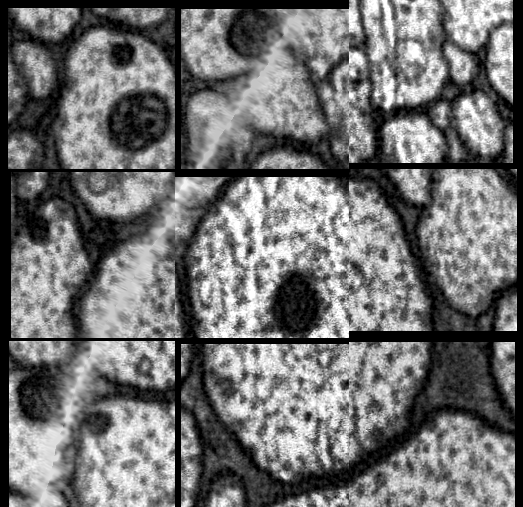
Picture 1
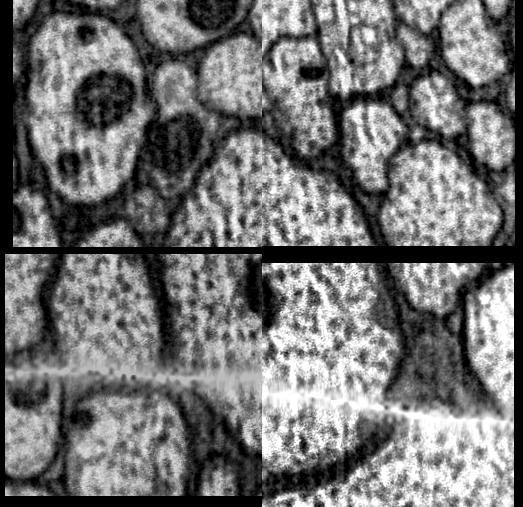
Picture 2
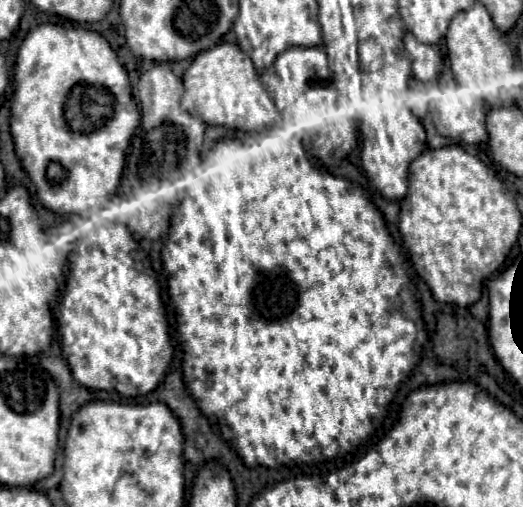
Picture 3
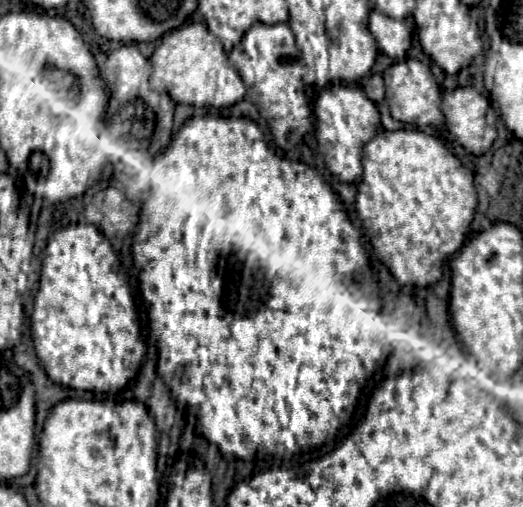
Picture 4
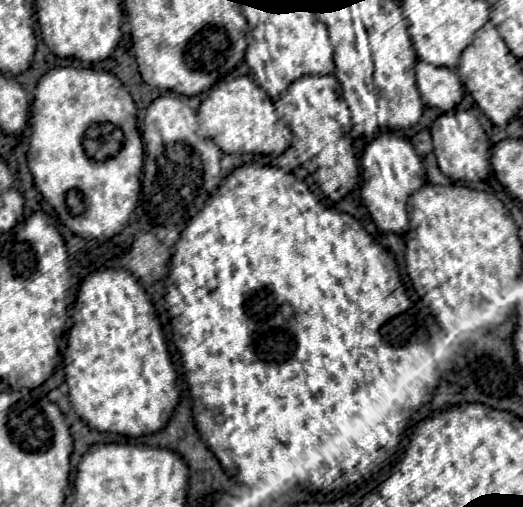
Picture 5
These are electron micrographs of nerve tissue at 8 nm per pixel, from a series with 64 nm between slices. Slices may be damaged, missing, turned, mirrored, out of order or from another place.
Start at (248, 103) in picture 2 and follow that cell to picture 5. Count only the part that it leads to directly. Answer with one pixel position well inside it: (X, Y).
(237, 115)

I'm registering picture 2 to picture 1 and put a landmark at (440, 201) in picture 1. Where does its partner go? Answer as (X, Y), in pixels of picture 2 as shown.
(401, 187)

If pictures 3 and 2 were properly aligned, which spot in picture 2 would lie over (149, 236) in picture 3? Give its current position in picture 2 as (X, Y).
(149, 231)

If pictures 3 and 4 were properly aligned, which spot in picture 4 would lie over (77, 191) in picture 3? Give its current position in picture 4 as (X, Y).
(61, 182)

